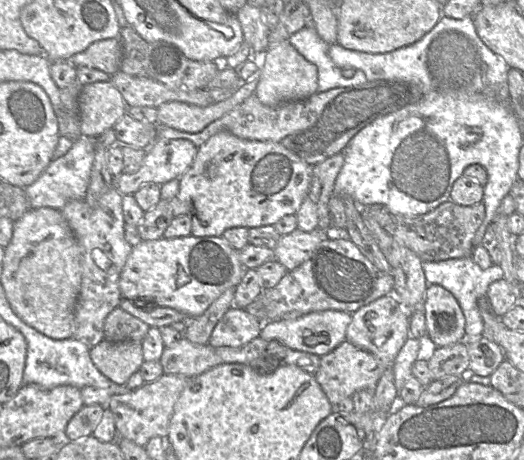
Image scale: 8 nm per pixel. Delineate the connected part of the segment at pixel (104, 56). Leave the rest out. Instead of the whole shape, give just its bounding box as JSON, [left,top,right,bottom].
[65,38,122,76]

